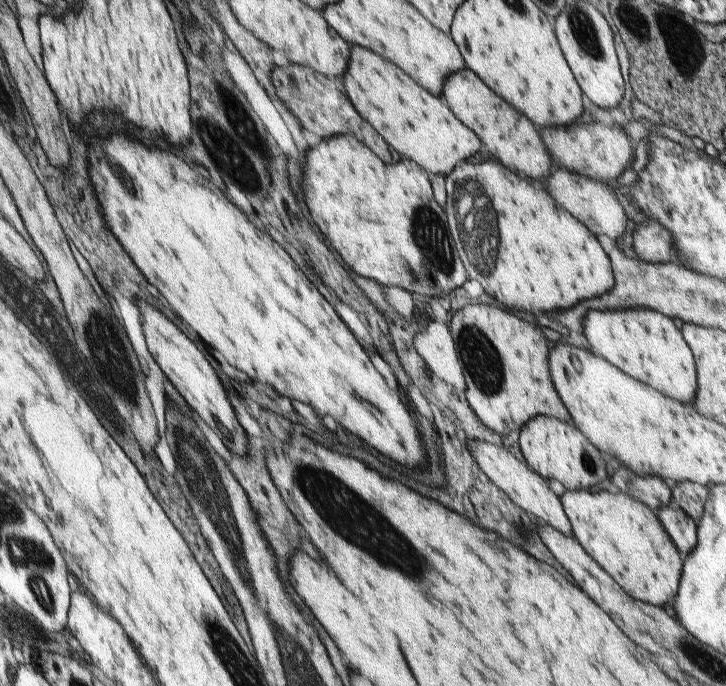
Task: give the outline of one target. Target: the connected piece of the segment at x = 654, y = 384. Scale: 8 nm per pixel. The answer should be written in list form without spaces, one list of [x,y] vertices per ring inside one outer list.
[[[648,307],[599,311],[590,309],[583,320],[583,333],[596,356],[605,358],[622,372],[681,403],[691,403],[697,394],[695,358],[680,330],[665,313]]]

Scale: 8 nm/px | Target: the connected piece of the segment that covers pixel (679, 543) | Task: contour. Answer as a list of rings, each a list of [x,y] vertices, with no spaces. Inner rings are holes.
[[[670,504],[662,507],[656,516],[676,545],[682,558],[686,558],[697,545],[697,524],[680,507]]]

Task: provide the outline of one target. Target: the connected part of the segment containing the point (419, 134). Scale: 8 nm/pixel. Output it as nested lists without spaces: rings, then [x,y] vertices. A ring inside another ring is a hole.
[[[353,45],[344,76],[348,97],[366,122],[390,144],[390,148],[428,172],[448,174],[480,152],[481,140],[456,118],[445,99],[423,89],[393,61],[364,46]]]

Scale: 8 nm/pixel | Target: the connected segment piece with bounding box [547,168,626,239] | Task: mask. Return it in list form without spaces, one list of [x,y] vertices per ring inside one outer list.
[[[554,168],[548,176],[547,191],[558,205],[573,213],[582,224],[586,225],[586,228],[591,229],[598,236],[606,234],[614,239],[622,236],[622,232],[626,228],[626,214],[624,214],[624,208],[618,204],[614,192],[606,186],[606,183],[571,173],[564,168]]]

